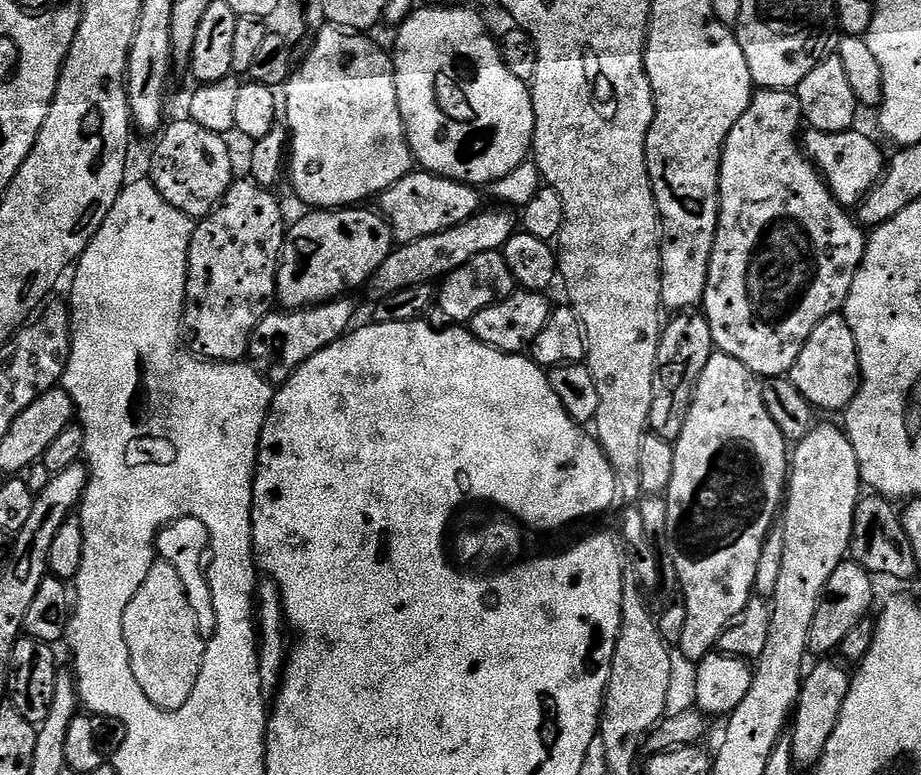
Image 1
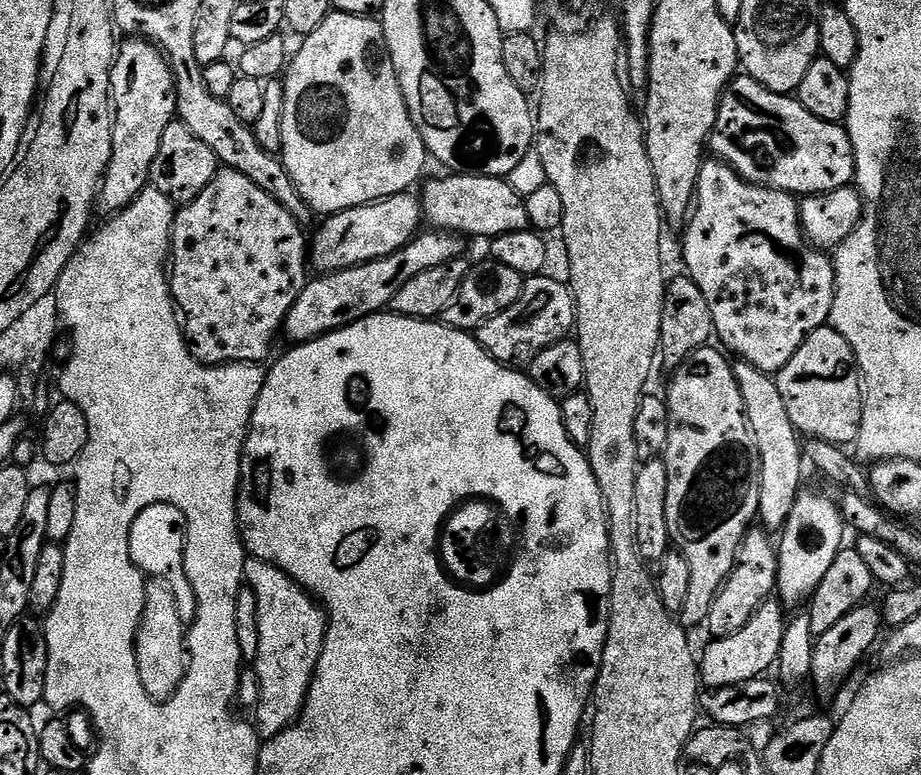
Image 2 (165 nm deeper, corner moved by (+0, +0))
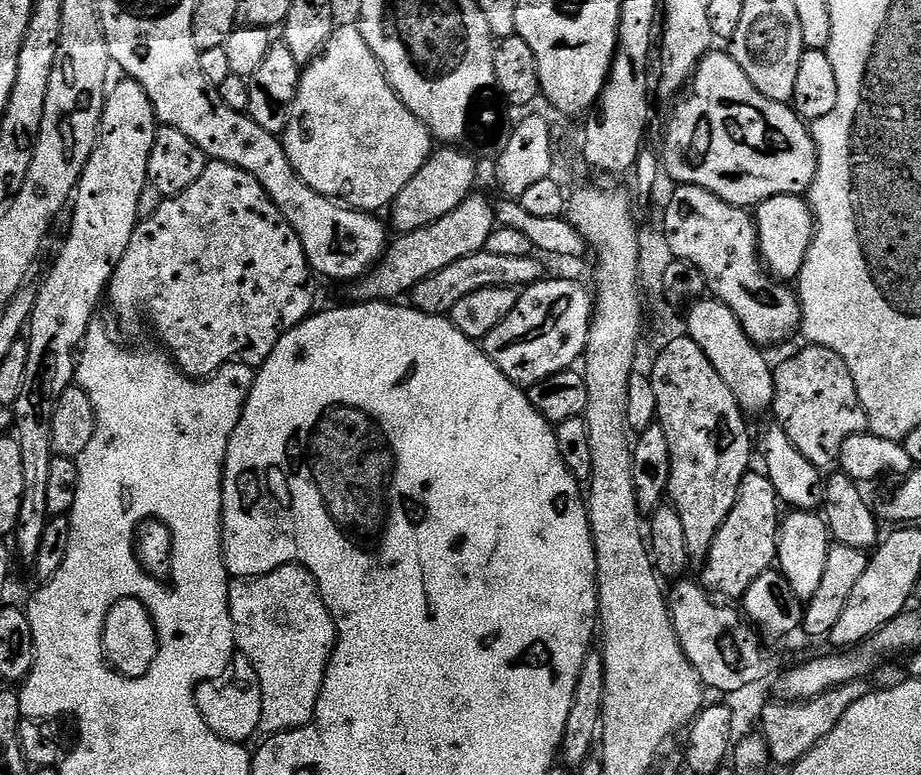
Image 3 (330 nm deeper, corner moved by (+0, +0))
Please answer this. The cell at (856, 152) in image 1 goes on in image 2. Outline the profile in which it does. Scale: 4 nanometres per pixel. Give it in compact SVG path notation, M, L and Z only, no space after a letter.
M746 74L737 75L724 91L707 147L715 159L728 165L741 180L757 184L760 188L790 192L797 198L821 196L849 187L856 178L852 143L840 124L814 118L814 114L810 114L810 110L806 110L806 106L802 106L795 95L766 90L766 86Z

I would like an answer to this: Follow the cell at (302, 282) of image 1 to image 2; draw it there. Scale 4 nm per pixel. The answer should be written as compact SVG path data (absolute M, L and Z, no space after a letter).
M412 194L391 196L385 200L376 200L372 204L363 204L362 206L354 206L350 210L333 212L325 220L328 221L317 230L316 237L311 237L310 240L310 264L320 274L346 270L371 260L386 258L390 254L394 254L399 248L405 248L409 240L417 235L422 228L420 201Z

